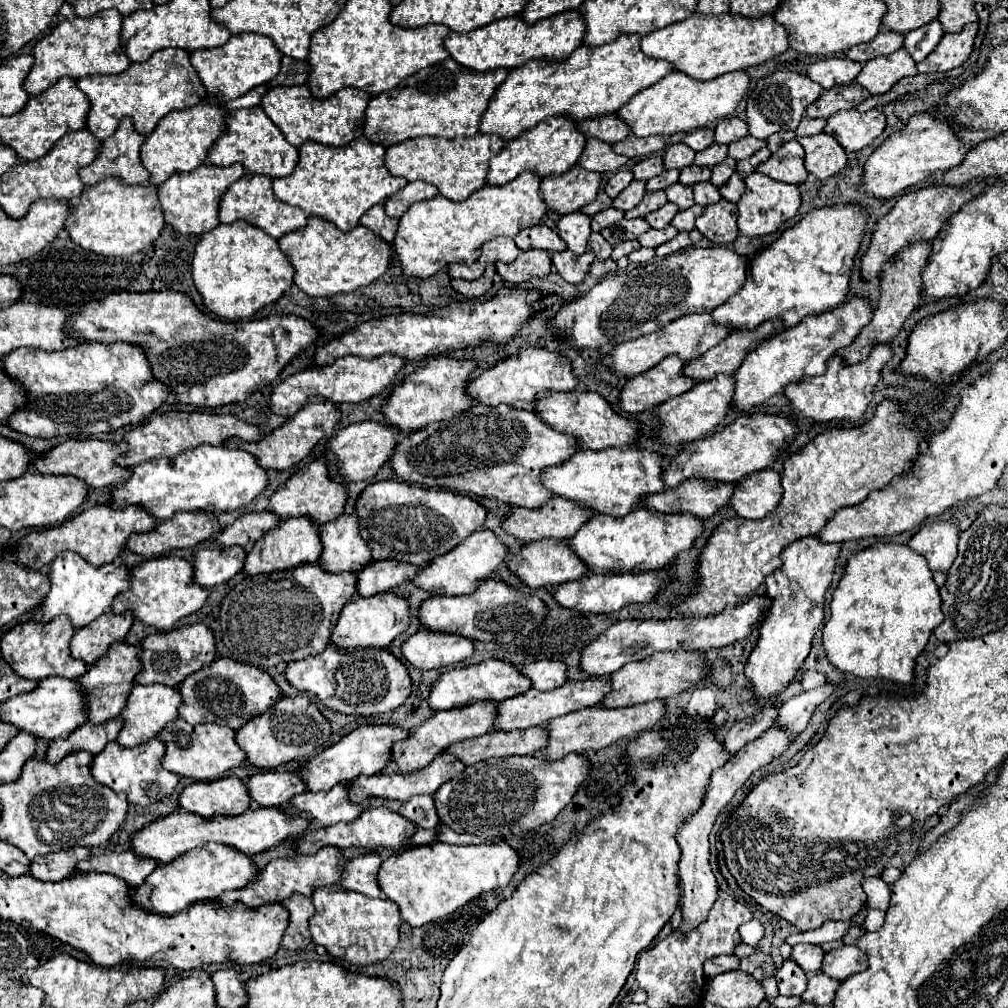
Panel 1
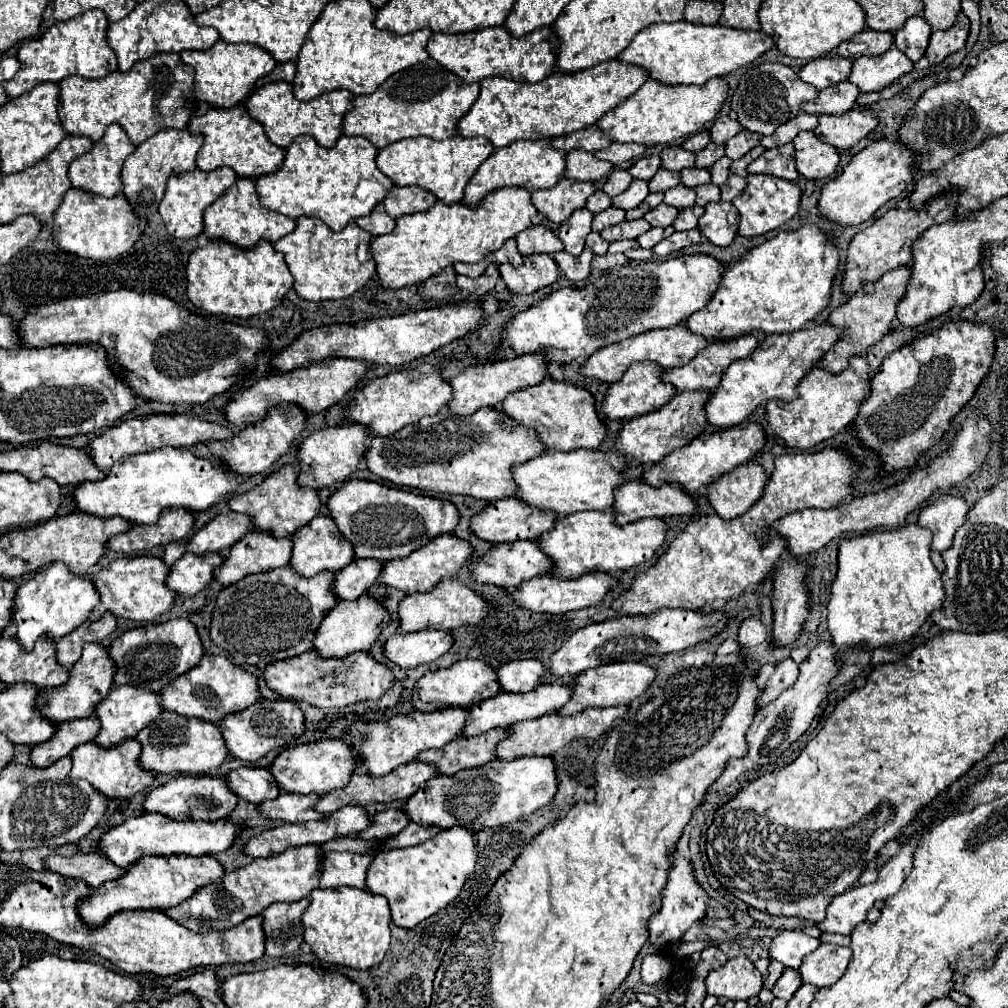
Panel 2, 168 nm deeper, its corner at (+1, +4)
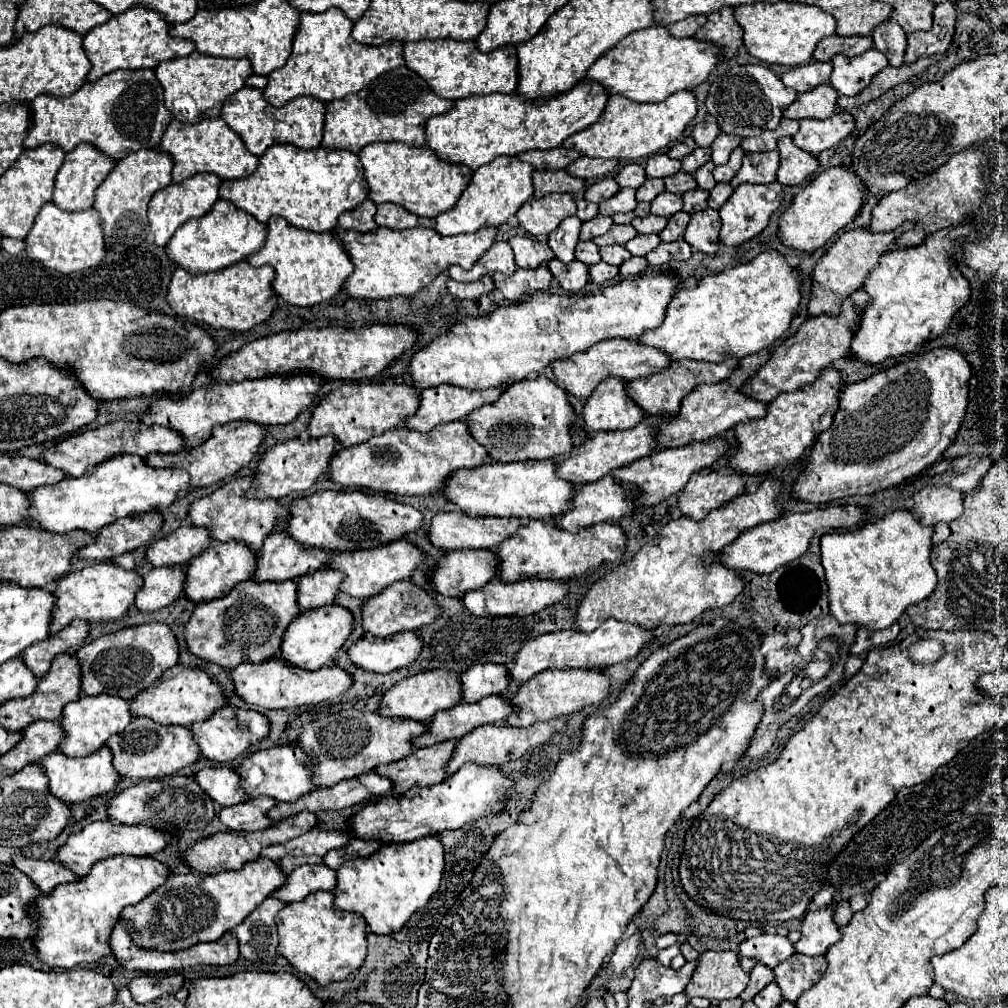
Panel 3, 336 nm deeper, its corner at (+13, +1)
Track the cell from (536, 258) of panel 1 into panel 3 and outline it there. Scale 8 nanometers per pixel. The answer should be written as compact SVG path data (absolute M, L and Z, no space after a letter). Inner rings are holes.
M542 265L536 269L516 269L510 277L494 273L494 285L502 291L508 301L522 301L526 295L548 289L552 283L552 273Z

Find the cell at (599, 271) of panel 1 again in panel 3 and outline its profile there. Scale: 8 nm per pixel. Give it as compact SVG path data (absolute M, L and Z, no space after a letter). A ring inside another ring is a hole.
M600 261L600 263L596 263L596 265L590 265L588 271L590 271L590 279L592 279L594 283L606 283L606 281L618 277L618 267L608 265L608 263L604 263L604 261Z

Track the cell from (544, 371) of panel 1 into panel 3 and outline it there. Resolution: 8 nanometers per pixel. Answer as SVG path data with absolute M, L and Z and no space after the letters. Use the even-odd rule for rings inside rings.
M454 385L428 387L420 393L420 409L406 419L406 427L416 431L430 431L436 425L466 419L474 409L494 403L504 393L502 387L470 391Z

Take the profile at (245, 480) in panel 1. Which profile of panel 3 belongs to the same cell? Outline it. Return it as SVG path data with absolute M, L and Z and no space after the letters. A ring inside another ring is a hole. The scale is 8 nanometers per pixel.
M116 455L88 469L82 477L68 477L58 485L34 489L30 497L30 517L40 523L42 529L54 533L70 533L74 529L96 533L116 519L170 507L180 493L190 489L190 475L184 469L156 469L140 455Z

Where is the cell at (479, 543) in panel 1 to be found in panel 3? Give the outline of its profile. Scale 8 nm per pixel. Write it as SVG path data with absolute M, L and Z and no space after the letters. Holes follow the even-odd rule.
M400 539L396 543L390 543L388 547L380 547L376 551L356 551L356 555L332 555L332 569L338 569L346 575L344 583L340 585L340 591L354 595L354 597L362 597L368 599L372 595L378 595L380 591L384 591L384 587L402 581L402 579L410 579L414 575L414 571L424 565L428 559L428 555L424 551L420 551L414 543L410 543L408 539Z

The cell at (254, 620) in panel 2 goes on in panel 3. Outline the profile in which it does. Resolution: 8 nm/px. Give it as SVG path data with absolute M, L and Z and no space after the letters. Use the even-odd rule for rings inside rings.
M254 579L238 583L228 595L196 605L190 621L186 623L188 649L224 669L238 663L262 663L280 657L282 637L288 625L300 615L296 603L296 583L256 583Z

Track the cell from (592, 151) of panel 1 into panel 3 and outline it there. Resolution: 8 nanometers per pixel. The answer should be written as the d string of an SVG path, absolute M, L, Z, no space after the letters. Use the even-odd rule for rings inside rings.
M566 169L534 171L534 195L536 197L544 197L546 193L576 193L584 187L586 187L586 181L570 175Z

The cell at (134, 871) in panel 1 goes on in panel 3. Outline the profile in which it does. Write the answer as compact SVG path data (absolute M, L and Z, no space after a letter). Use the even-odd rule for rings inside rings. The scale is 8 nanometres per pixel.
M16 855L14 857L14 865L26 873L36 885L40 885L42 891L52 893L58 885L64 883L76 883L82 877L78 877L76 873L64 869L64 865L60 865L58 861L44 861L44 859L28 859L24 855Z

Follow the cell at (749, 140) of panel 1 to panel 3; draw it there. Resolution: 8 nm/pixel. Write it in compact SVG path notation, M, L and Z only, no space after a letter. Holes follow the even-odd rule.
M720 133L714 143L712 143L712 161L716 165L724 165L728 163L728 157L732 153L732 149L736 149L740 145L742 137L740 135L728 135L728 133Z

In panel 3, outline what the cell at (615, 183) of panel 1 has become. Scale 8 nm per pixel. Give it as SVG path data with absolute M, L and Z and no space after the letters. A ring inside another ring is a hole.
M604 177L600 181L596 181L594 185L590 185L584 193L584 199L586 201L592 201L592 203L600 203L604 199L610 199L612 195L618 193L618 183L614 181L614 177Z

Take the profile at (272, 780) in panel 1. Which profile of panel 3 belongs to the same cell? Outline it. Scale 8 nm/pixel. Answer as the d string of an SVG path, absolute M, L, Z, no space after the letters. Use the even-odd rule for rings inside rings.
M204 767L196 773L196 781L204 793L208 793L222 807L232 807L248 799L246 791L240 787L240 775L228 767Z

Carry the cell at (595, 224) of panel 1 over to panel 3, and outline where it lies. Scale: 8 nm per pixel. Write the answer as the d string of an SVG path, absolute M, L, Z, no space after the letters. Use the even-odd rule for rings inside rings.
M596 215L594 219L584 221L580 229L580 241L588 241L598 235L604 235L610 229L610 225L612 225L612 217L606 217L606 215Z

